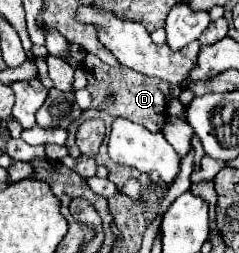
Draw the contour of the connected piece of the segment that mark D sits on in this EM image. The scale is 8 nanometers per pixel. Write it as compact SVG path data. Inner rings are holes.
M91 53L85 59L85 75L87 75L87 91L91 93L93 101L91 101L91 107L81 113L79 121L99 117L99 119L105 121L105 125L109 129L113 119L123 117L123 119L129 119L133 123L143 125L149 131L161 131L165 127L165 123L167 123L165 93L169 89L167 81L157 79L157 77L141 75L141 73L137 73L133 69L127 69L123 65L121 67L119 65L109 67ZM109 97L113 97L113 103L109 103Z

